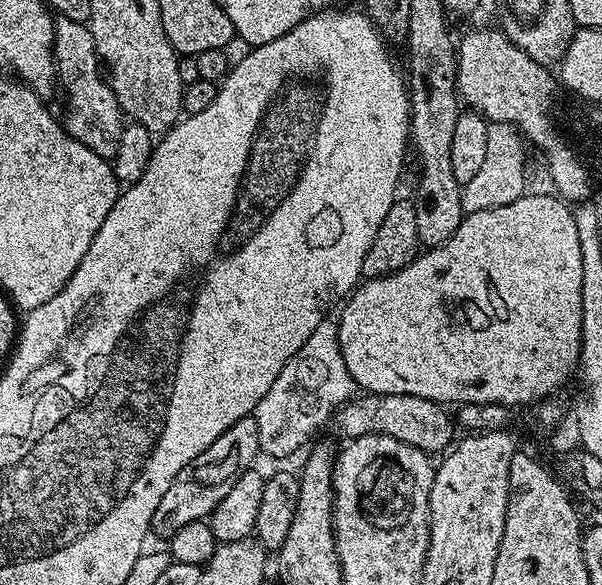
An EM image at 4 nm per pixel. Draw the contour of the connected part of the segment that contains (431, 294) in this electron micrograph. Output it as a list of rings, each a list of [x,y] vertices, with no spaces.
[[[528,192],[525,193],[523,198],[514,200],[514,204],[506,204],[502,208],[490,208],[482,212],[465,214],[462,224],[458,224],[458,228],[454,232],[454,236],[450,236],[450,240],[446,240],[441,246],[433,246],[425,249],[423,252],[417,253],[416,259],[410,264],[406,264],[406,268],[402,268],[398,272],[387,274],[381,278],[369,278],[361,281],[356,289],[348,295],[343,306],[344,311],[341,312],[340,318],[338,317],[336,328],[340,347],[342,348],[342,360],[346,360],[346,368],[350,368],[350,376],[354,376],[357,387],[361,391],[370,394],[409,394],[410,396],[422,396],[426,400],[434,400],[441,404],[449,404],[448,402],[456,402],[455,404],[482,402],[490,405],[504,405],[509,408],[516,408],[516,406],[526,405],[527,402],[532,402],[531,404],[539,403],[541,400],[555,395],[557,393],[555,390],[559,386],[566,385],[571,380],[572,373],[577,373],[580,365],[580,337],[582,336],[582,248],[578,240],[578,224],[576,223],[573,207],[555,193],[532,194],[532,192]]]

